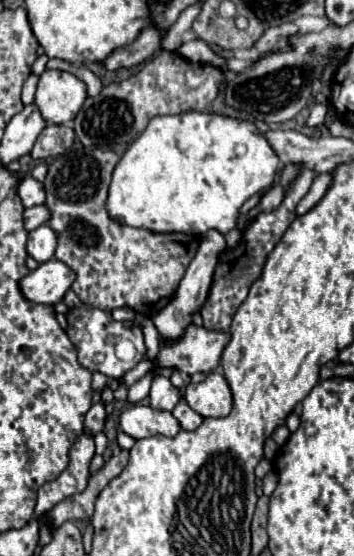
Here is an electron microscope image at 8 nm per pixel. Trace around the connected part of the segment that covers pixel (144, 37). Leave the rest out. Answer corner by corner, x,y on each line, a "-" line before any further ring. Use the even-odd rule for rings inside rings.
145,27
137,39
129,45
123,45
123,47
117,47
105,61
103,61
103,67
107,71
117,71
121,67
133,67
133,65
139,65
143,63
145,59
149,59
157,49
159,49
159,41
163,37
165,31
159,31
159,29
151,29
151,27

